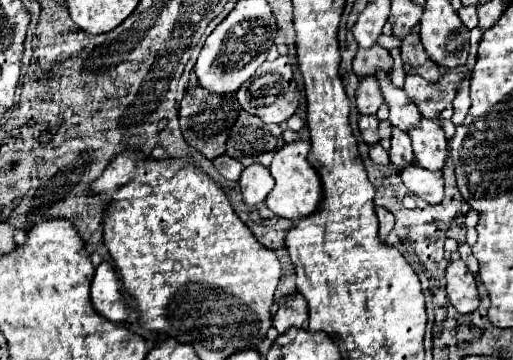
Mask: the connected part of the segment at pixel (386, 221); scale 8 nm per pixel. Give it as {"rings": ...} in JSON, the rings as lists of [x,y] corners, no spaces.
{"rings":[[[378,207],[376,213],[378,213],[378,219],[380,219],[380,239],[384,241],[388,237],[388,233],[392,231],[392,227],[394,227],[394,215],[384,207]]]}

